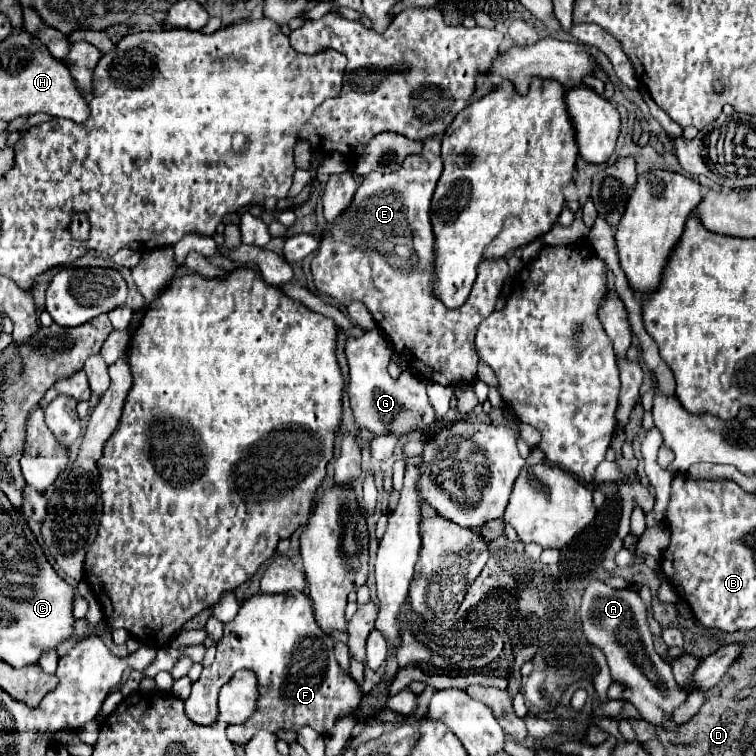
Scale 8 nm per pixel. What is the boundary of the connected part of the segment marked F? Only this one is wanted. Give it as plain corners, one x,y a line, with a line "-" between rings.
290,591
288,595
256,593
242,603
238,615
224,627
224,639
216,647
214,663
202,669
202,677
192,685
192,693
186,701
186,715
200,725
212,723
218,713
218,689
224,685
224,681
230,681
230,671
240,669
252,671
258,679
258,705
246,723
228,725
226,733
234,745
246,745
258,729
276,733
280,729
298,731
300,727
308,725
320,735
326,735
334,727
336,719
356,711
362,699
358,683
338,665
334,657
334,639
324,635
324,631
318,627
312,611
312,601
302,591

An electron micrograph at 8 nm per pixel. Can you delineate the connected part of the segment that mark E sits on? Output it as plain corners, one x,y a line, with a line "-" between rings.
432,137
424,141
424,149
418,155
408,155
400,171
382,175
368,173
362,177
348,211
336,219
336,223
324,223
320,247
312,259
314,285
322,295
330,295
342,305
360,301
368,307
374,321
390,337
394,349
406,357
416,373
422,373
434,383
440,385
460,385
472,383
476,379
478,355
474,347
474,335
482,319
486,319
498,301
502,283
508,275
506,259
482,261
478,267
478,277
474,281
468,301
458,309
448,309
440,299
432,295
432,257
434,257
434,237
430,225
430,199
434,195
436,183
442,175
442,155
440,139

